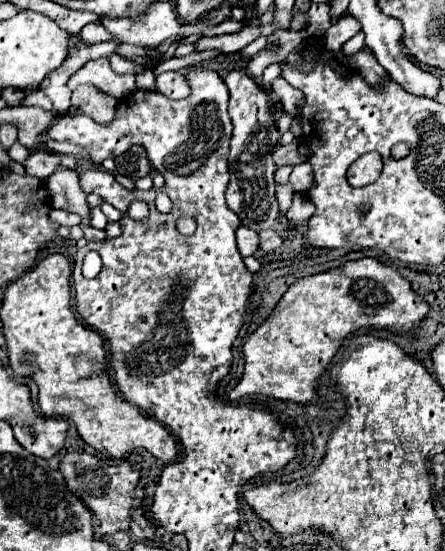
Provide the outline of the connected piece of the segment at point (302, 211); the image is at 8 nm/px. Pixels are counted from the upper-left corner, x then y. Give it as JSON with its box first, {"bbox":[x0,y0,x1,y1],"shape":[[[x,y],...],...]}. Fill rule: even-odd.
{"bbox":[286,194,314,222],"shape":[[[296,194],[290,210],[286,212],[288,222],[306,222],[314,214],[314,204],[304,194]]]}

